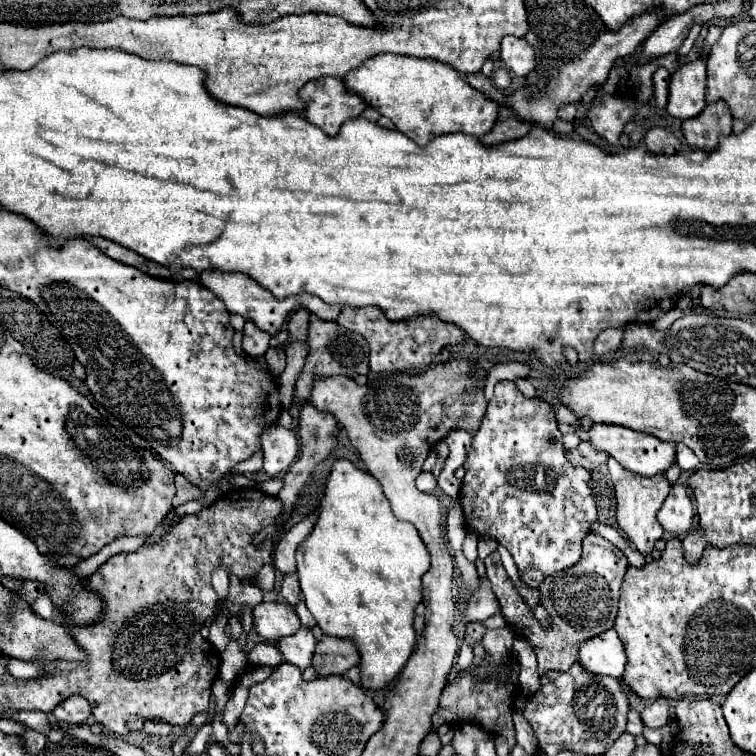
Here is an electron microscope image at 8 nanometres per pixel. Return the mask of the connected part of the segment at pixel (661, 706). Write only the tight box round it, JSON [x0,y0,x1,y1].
[640,699,670,729]

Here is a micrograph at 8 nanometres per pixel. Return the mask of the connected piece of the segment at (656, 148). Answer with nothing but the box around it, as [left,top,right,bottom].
[644,127,680,155]

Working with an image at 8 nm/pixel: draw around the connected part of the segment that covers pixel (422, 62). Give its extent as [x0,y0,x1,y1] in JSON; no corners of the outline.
[344,53,498,145]

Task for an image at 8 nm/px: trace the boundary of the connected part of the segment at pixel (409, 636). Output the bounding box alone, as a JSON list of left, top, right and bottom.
[296,461,430,691]

